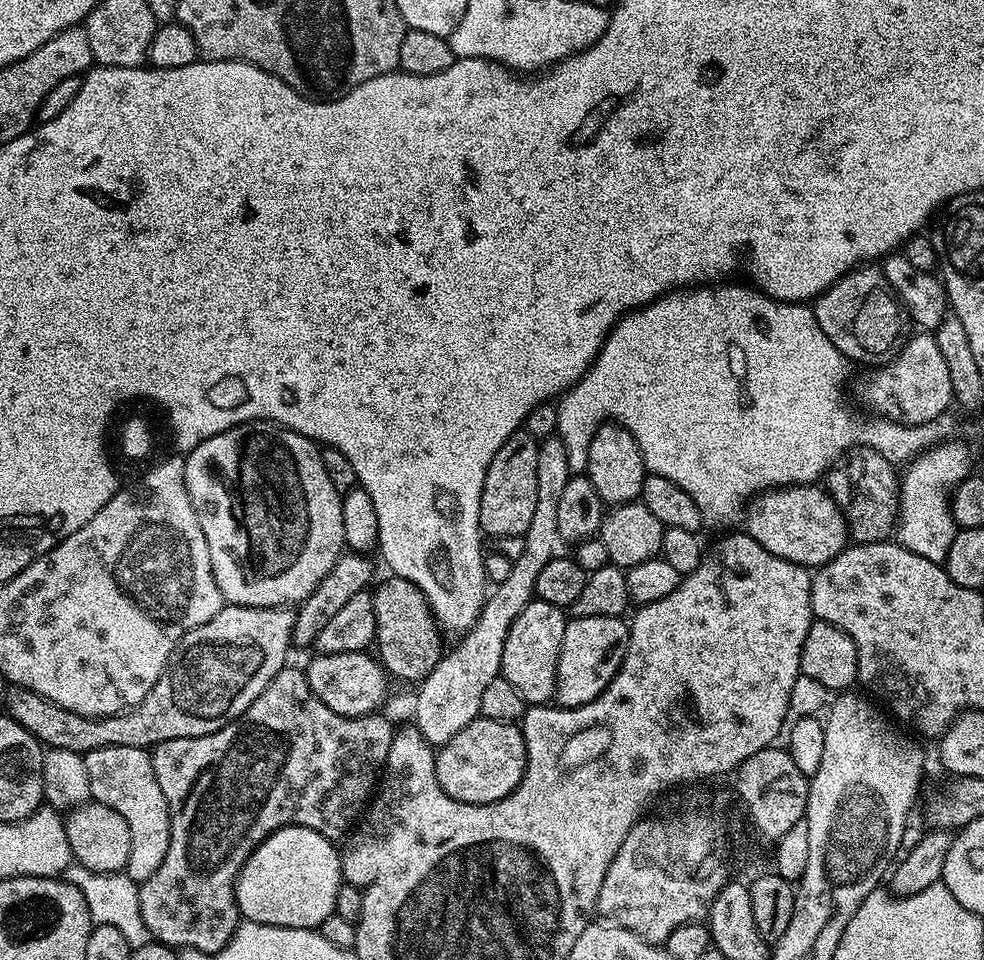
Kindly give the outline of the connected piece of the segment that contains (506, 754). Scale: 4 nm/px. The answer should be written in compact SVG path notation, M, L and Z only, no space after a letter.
M477 718L436 752L438 786L450 798L467 804L489 804L506 798L522 782L528 765L524 733L507 720Z

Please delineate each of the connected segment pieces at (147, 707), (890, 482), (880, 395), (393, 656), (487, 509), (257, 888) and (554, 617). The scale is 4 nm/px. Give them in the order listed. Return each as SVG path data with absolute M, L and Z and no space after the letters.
M225 603L210 622L190 630L178 641L150 694L117 716L74 714L34 694L34 690L15 686L7 689L3 711L41 745L81 754L106 746L151 750L174 738L214 734L222 730L222 726L238 720L250 702L254 702L289 663L288 648L293 647L295 618L295 611L288 606L255 608Z
M849 448L826 473L826 491L843 508L849 537L857 544L876 544L893 535L900 514L900 481L894 465L878 450Z
M923 330L909 335L905 345L888 361L873 367L869 376L864 376L856 384L856 396L877 416L885 418L898 417L902 424L925 424L939 419L948 407L953 407L952 383L947 373L946 362L942 359L942 350L938 350L935 335Z
M389 575L372 592L376 619L375 655L389 677L419 682L438 666L442 655L442 633L422 590L401 576Z
M523 430L514 433L494 454L490 466L486 470L486 478L482 486L480 499L480 531L485 537L523 536L530 526L530 518L534 515L534 505L538 503L538 450L540 445L529 432Z
M279 828L255 848L236 879L236 904L245 921L283 928L319 929L320 923L336 911L342 883L341 853L333 841L309 828Z
M533 598L514 618L514 626L506 634L506 646L502 650L500 675L522 694L525 705L544 706L555 697L558 654L562 646L562 634L566 623L565 609L550 602Z

